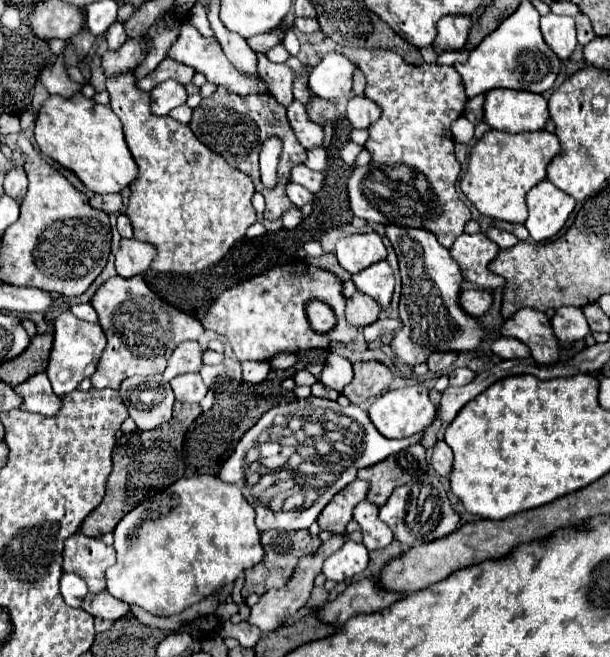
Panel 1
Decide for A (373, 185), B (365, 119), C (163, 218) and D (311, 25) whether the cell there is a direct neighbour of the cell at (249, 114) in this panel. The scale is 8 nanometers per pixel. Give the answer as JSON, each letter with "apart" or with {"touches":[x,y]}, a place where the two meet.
{"A":"apart","B":"apart","C":{"touches":[222,157]},"D":"apart"}

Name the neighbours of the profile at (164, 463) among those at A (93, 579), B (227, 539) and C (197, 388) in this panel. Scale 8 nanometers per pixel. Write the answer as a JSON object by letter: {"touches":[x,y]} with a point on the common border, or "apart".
{"A":{"touches":[89,536]},"B":{"touches":[146,500]},"C":{"touches":[186,402]}}

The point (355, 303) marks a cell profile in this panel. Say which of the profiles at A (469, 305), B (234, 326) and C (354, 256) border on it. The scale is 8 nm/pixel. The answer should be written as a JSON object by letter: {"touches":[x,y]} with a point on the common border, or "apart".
{"A":"apart","B":{"touches":[346,320]},"C":"apart"}

